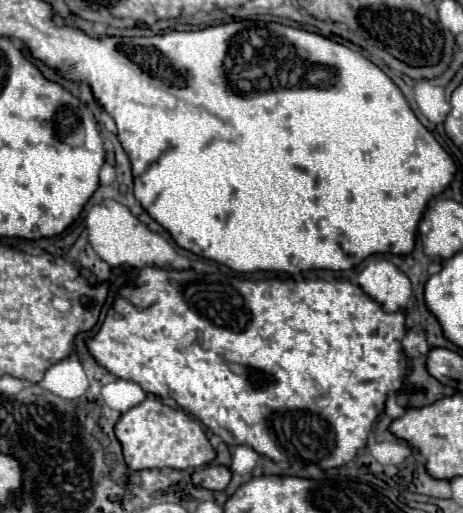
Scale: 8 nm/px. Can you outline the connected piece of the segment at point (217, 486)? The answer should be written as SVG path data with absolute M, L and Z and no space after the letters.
M206 466L192 474L192 484L206 490L224 490L230 482L230 470L226 466Z

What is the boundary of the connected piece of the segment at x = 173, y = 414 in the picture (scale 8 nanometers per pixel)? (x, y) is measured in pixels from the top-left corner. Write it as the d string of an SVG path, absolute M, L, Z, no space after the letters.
M146 398L142 404L124 412L116 424L116 436L122 444L126 464L132 470L144 468L174 468L196 470L210 464L216 458L216 450L206 438L198 420L182 410L172 410L158 398Z

